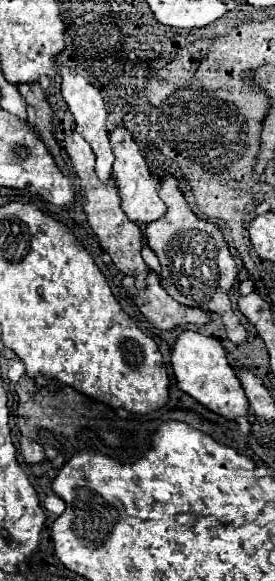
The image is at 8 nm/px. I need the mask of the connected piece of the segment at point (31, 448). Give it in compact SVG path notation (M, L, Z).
M21 438L19 446L21 446L21 454L23 454L27 464L39 464L45 460L45 452L37 442L33 442L29 438Z

